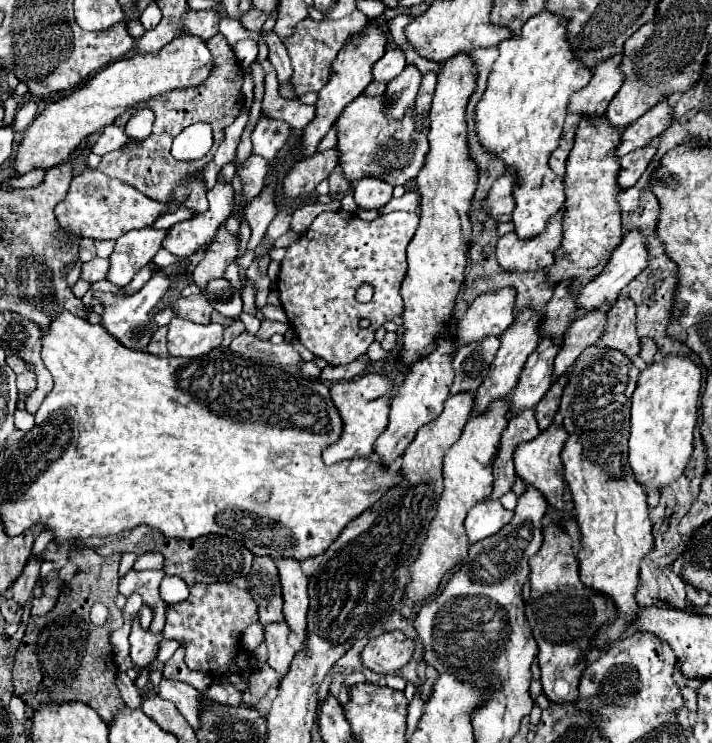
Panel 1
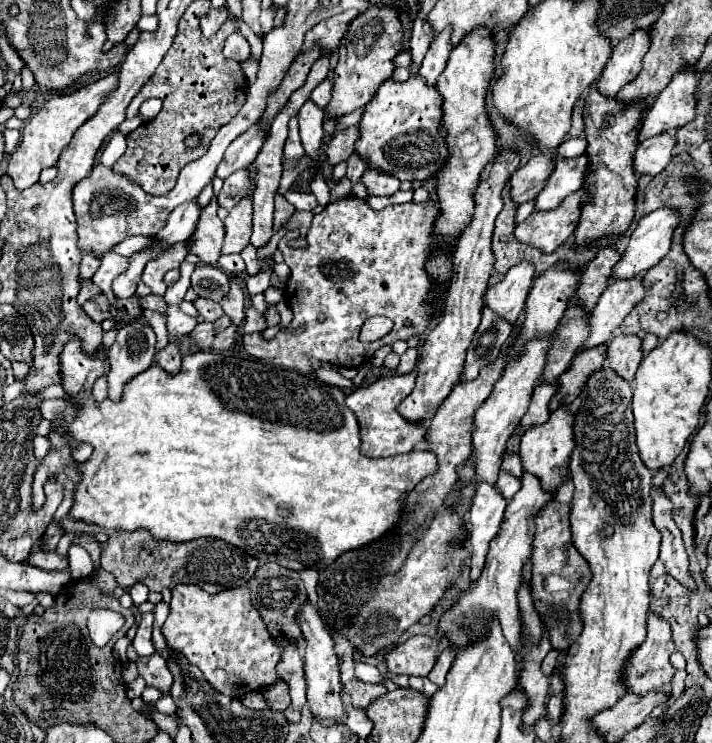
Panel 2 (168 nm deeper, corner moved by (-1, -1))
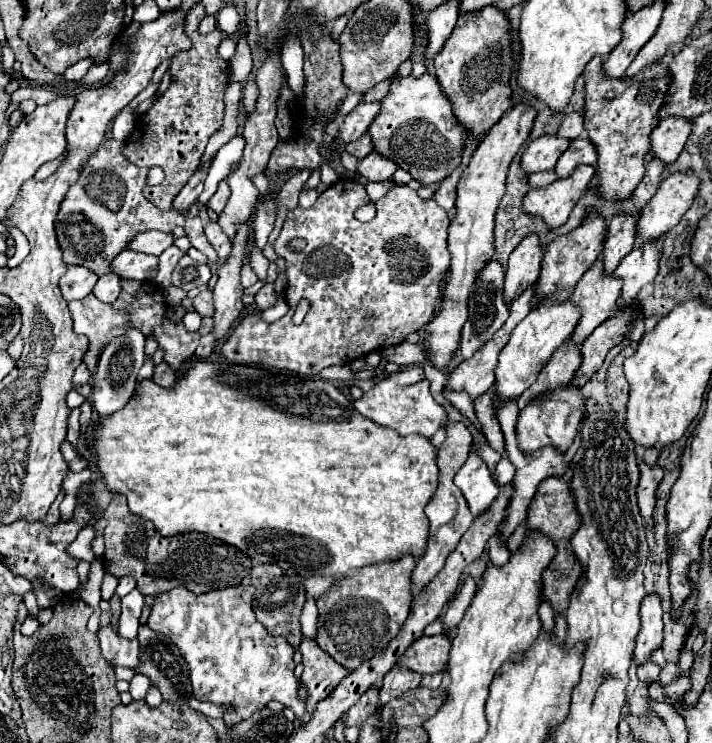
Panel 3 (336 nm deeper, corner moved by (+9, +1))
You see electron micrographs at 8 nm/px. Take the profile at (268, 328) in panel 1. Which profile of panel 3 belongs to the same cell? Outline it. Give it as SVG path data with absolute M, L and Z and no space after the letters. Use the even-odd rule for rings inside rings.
M266 283L258 293L256 293L256 305L260 311L274 307L274 303L278 301L278 293L274 291L274 285Z

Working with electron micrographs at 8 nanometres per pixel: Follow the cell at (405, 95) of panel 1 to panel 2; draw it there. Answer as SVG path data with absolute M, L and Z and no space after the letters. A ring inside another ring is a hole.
M420 9L416 21L414 21L414 29L412 29L412 39L410 39L410 53L412 53L412 75L418 73L418 67L420 67L420 61L424 59L428 47L430 47L430 41L432 41L432 35L430 35L430 27L426 27L426 13Z

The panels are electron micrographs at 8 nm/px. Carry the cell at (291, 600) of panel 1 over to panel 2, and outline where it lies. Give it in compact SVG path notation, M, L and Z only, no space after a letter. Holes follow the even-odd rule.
M306 603L298 615L300 629L304 633L304 671L306 671L306 683L308 683L308 709L318 719L340 719L342 717L342 683L340 683L340 667L338 657L334 651L334 641L324 625L324 621L318 617L312 603Z

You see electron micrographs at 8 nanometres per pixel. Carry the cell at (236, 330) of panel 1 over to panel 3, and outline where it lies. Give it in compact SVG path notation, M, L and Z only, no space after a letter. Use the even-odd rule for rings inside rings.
M214 333L202 335L202 337L200 337L200 345L198 345L198 349L196 349L196 355L198 355L198 357L210 357L212 351L214 351L214 347L216 347L214 343L216 343Z

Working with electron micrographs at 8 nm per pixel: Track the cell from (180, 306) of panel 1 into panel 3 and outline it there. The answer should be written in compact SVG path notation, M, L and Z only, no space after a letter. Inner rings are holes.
M206 289L206 291L200 291L194 299L192 299L192 305L194 309L202 315L202 317L212 317L214 315L214 301L212 301L212 293Z

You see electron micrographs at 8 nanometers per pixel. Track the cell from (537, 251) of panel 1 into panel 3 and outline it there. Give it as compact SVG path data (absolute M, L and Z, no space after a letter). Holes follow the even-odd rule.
M580 165L570 177L556 179L552 185L544 189L528 191L522 203L522 211L544 219L548 229L564 225L578 199L586 193L592 175L594 167Z

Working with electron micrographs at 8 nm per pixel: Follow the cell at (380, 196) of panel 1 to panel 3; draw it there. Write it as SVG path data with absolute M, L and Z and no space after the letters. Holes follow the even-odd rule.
M372 151L370 155L366 155L360 161L358 173L362 177L366 177L368 181L388 181L388 179L392 179L396 169L398 169L398 165L394 165L386 157L380 157L376 151Z

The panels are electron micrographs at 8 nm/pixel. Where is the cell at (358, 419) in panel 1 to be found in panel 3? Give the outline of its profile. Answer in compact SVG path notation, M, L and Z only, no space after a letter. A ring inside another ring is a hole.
M406 367L404 371L384 377L360 399L352 401L352 405L362 417L382 427L394 429L400 437L406 437L410 433L420 433L422 437L430 439L444 425L444 419L446 419L442 405L438 405L430 395L430 381L424 379L422 367Z

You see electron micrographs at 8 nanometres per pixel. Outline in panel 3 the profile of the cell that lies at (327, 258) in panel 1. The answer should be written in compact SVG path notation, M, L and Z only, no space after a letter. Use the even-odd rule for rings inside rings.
M338 179L334 185L330 185L330 187L318 197L318 201L316 201L310 209L300 209L300 207L298 207L298 209L294 209L294 211L290 211L290 213L286 215L284 227L282 227L282 231L280 231L276 243L274 243L274 251L276 251L278 257L284 257L284 259L286 259L288 285L286 285L286 291L284 291L284 299L286 299L286 303L288 303L290 311L288 311L282 319L278 319L278 321L274 321L274 323L266 323L266 321L262 321L260 317L254 317L254 315L244 317L244 319L232 329L232 333L228 335L228 339L226 339L224 345L222 345L222 355L224 355L228 361L232 361L232 363L242 363L242 365L258 365L258 367L266 367L267 370L288 370L294 373L300 373L300 375L316 375L316 373L318 373L320 369L324 369L324 367L330 367L330 365L348 365L348 363L352 363L354 359L368 355L370 351L386 349L386 347L396 347L396 345L400 345L400 343L404 341L404 337L406 337L408 333L416 333L416 331L420 331L426 323L432 321L432 315L436 315L438 305L440 305L440 299L442 299L442 291L440 291L440 289L442 289L444 275L446 275L448 265L450 265L450 253L448 253L448 249L446 249L446 237L448 237L446 231L448 231L448 225L450 225L448 213L446 213L444 209L440 209L432 199L420 199L420 197L416 195L416 191L410 189L410 187L406 187L406 185L394 185L394 189L392 189L386 197L382 197L380 201L374 203L374 205L376 205L376 217L374 217L372 221L368 221L368 223L360 223L360 221L354 217L354 211L356 211L358 207L362 207L362 205L368 205L368 203L370 203L370 199L368 199L368 195L366 195L366 189L364 189L358 181L354 181L354 179ZM292 237L304 237L304 239L308 241L308 245L306 245L306 249L304 249L302 253L294 253L294 251L288 251L288 249L286 249L286 243L288 243ZM300 299L306 299L306 301L310 303L310 311L306 313L306 317L304 317L304 321L302 321L300 325L292 325L292 315L294 315L296 305L298 305Z

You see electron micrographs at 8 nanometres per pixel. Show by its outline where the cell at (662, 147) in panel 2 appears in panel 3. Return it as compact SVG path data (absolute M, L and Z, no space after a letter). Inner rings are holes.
M668 117L658 123L658 127L650 135L650 153L660 159L664 165L670 165L678 159L692 127L688 119Z

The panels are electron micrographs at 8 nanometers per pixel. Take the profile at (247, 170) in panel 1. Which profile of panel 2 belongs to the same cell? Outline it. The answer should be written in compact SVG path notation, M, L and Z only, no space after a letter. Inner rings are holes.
M242 169L242 171L236 171L232 173L226 181L224 181L224 187L218 195L218 205L224 207L224 209L232 209L238 205L238 201L242 197L246 197L250 193L250 179L248 179L248 173Z

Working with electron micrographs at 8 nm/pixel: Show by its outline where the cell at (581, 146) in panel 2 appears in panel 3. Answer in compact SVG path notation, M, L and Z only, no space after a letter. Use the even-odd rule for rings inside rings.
M572 113L572 115L566 115L566 117L562 119L556 137L562 137L562 139L568 139L568 141L574 141L574 139L580 137L582 131L584 131L582 115L580 115L580 113Z

